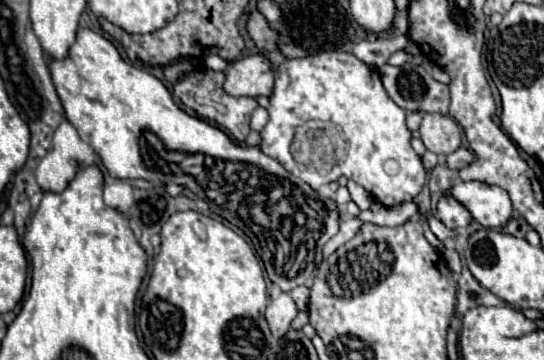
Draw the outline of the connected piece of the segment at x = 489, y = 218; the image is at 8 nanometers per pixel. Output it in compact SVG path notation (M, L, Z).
M461 181L449 189L449 195L453 195L461 205L465 205L473 219L487 229L497 229L505 225L513 213L507 191L497 185Z

